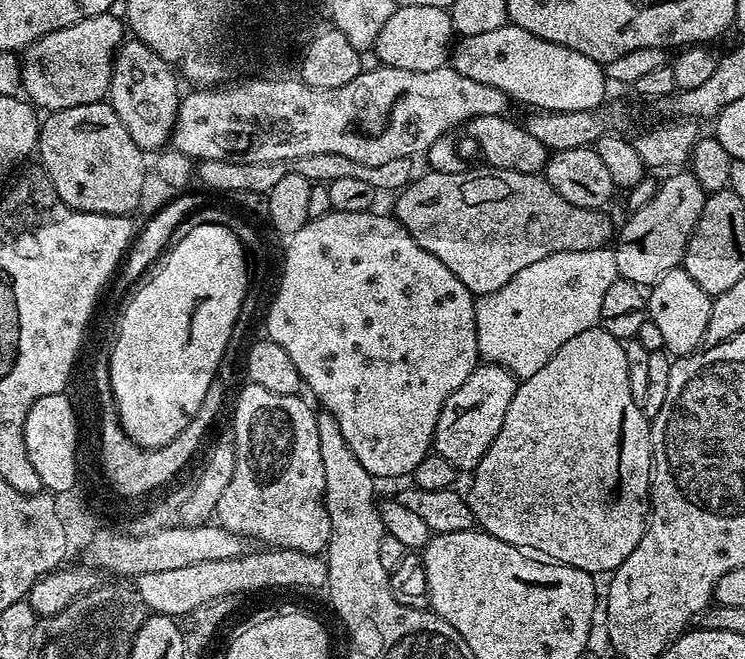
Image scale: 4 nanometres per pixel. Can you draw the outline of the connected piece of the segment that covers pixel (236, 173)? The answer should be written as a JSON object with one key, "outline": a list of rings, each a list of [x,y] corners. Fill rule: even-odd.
{"outline":[[[314,154],[297,160],[279,160],[278,162],[262,162],[261,164],[243,164],[242,162],[226,162],[225,160],[201,160],[198,164],[198,180],[216,192],[268,191],[286,174],[302,174],[302,178],[313,182],[327,182],[334,178],[358,178],[361,182],[370,182],[377,190],[396,188],[403,190],[412,183],[414,171],[413,161],[409,158],[394,158],[390,162],[382,162],[382,166],[366,166],[362,162],[354,162],[354,158],[346,158],[343,154]]]}

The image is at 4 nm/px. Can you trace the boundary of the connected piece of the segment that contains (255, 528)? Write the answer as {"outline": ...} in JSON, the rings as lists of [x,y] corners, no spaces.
{"outline":[[[245,383],[240,397],[236,400],[236,413],[232,416],[232,436],[236,449],[236,461],[234,462],[234,478],[230,478],[230,486],[226,486],[222,498],[218,502],[214,513],[220,527],[230,530],[236,536],[243,536],[249,541],[261,540],[261,545],[273,548],[289,548],[298,552],[305,552],[311,556],[323,553],[328,547],[330,538],[330,514],[326,512],[324,505],[324,475],[322,474],[322,454],[318,454],[318,426],[316,425],[316,412],[313,405],[304,401],[303,395],[287,396],[286,394],[274,394],[271,390],[262,390],[262,386]]]}

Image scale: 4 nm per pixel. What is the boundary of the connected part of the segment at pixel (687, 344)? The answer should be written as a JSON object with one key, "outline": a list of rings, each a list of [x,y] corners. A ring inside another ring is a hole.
{"outline":[[[681,266],[670,270],[670,274],[666,274],[656,284],[651,285],[646,299],[648,319],[654,322],[654,326],[658,326],[658,331],[662,334],[664,351],[673,357],[689,356],[702,342],[702,338],[706,334],[706,326],[710,322],[710,314],[712,313],[713,297],[708,296],[706,290],[702,290],[702,286],[698,286],[698,282],[694,282],[694,278],[690,278],[690,274],[686,274],[686,270]]]}

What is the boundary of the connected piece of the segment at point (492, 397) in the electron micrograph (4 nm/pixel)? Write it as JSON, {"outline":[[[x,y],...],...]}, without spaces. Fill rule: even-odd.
{"outline":[[[484,362],[473,370],[470,378],[446,398],[446,406],[442,406],[438,414],[438,426],[432,439],[435,455],[446,458],[457,470],[474,470],[482,454],[490,450],[490,442],[498,438],[498,430],[502,430],[502,418],[506,418],[517,383],[517,377],[497,364]]]}

